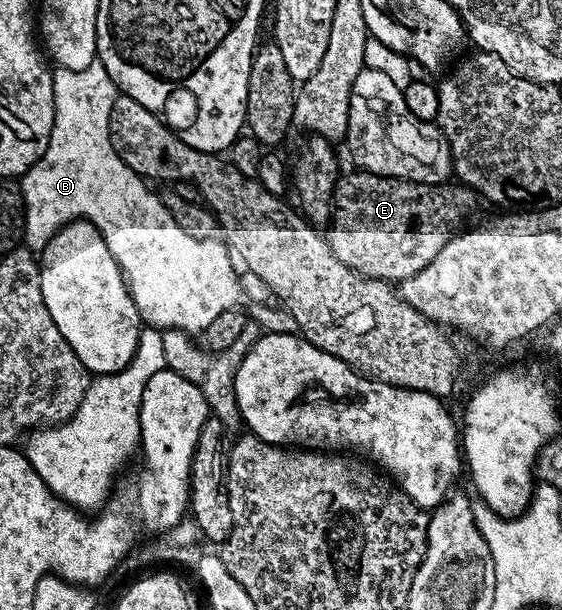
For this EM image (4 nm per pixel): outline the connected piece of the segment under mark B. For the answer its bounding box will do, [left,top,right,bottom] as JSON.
[22,63,244,513]

